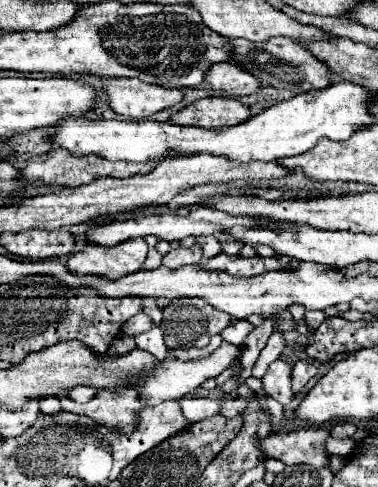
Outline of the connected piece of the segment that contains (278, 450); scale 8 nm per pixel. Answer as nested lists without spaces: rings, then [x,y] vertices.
[[[313,427],[313,429],[295,429],[295,431],[281,431],[271,433],[259,449],[263,451],[265,459],[279,459],[285,465],[299,465],[307,463],[313,467],[327,465],[325,453],[325,439],[329,437],[327,429]]]

